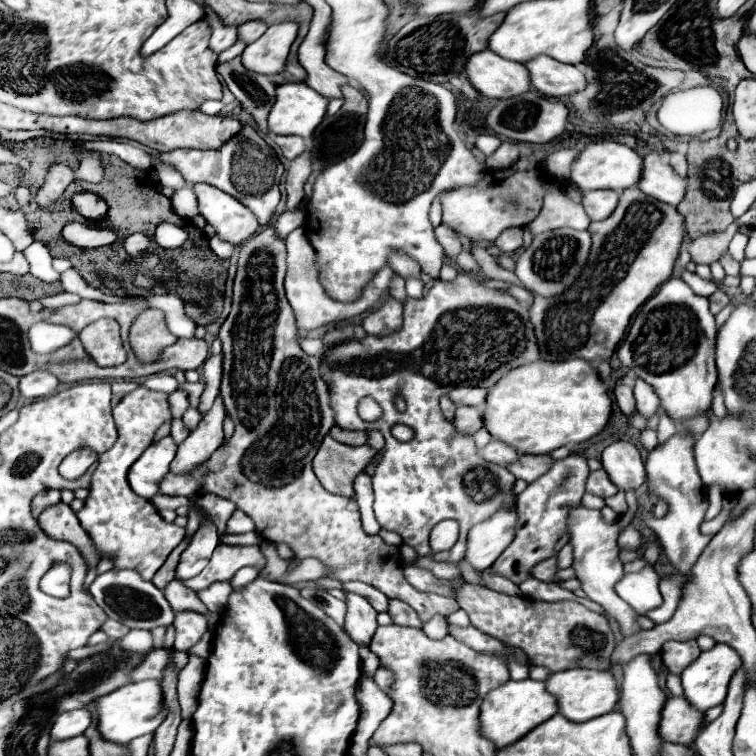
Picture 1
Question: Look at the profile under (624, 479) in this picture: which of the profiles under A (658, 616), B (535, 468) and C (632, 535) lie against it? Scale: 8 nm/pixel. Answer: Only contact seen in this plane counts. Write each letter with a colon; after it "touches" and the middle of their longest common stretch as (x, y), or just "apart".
A: touches (645, 468)
B: apart
C: apart

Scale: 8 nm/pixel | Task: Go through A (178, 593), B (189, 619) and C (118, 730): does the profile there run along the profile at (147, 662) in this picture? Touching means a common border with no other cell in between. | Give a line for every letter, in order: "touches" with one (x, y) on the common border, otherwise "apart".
A: apart
B: touches (181, 650)
C: touches (146, 679)

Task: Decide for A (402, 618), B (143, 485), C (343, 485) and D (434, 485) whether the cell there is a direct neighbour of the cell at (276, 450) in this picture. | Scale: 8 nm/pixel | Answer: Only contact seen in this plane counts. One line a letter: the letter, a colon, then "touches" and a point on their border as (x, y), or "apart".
A: touches (410, 606)
B: touches (162, 480)
C: touches (317, 476)
D: touches (328, 389)

